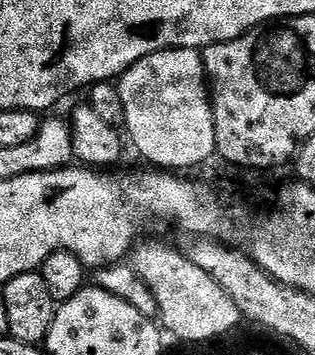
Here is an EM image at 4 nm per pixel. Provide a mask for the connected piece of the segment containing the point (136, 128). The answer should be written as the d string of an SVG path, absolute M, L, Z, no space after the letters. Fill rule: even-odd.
M162 49L159 53L140 59L127 69L121 74L117 85L118 93L122 96L122 109L126 112L126 129L130 132L135 147L154 164L151 166L161 167L166 171L186 171L182 169L202 165L210 156L215 156L214 106L199 50Z

